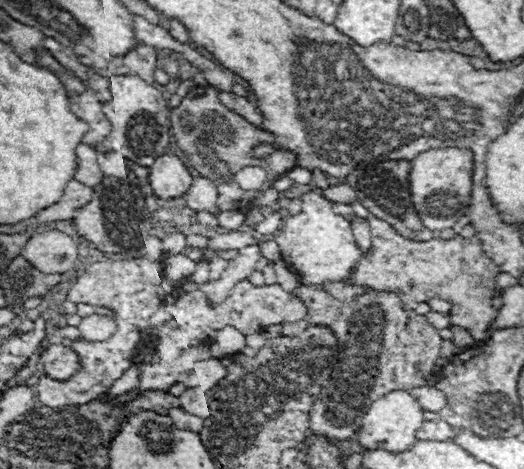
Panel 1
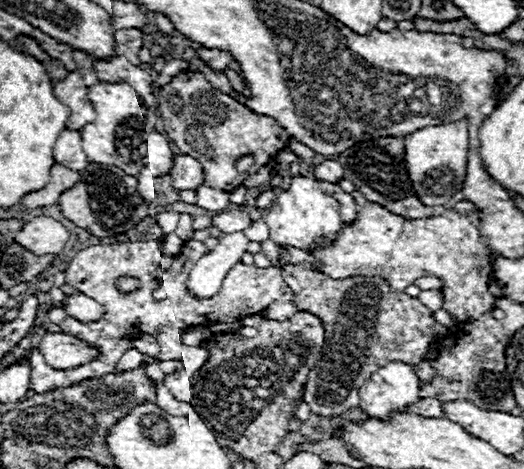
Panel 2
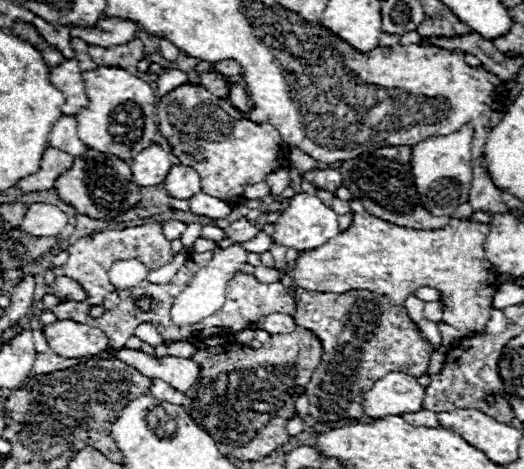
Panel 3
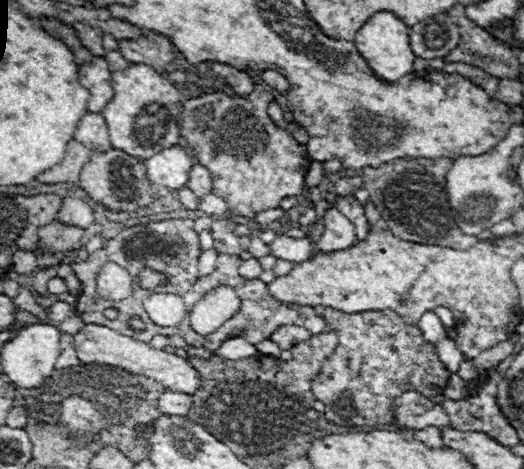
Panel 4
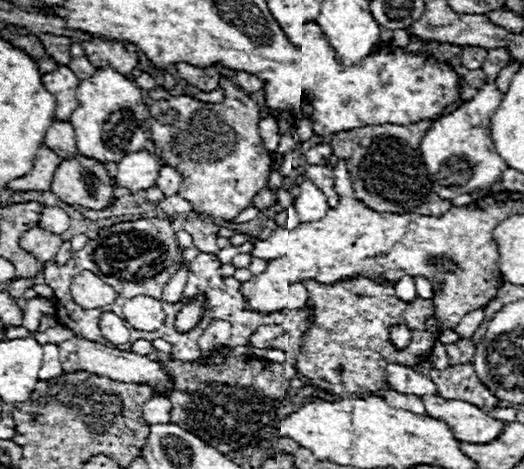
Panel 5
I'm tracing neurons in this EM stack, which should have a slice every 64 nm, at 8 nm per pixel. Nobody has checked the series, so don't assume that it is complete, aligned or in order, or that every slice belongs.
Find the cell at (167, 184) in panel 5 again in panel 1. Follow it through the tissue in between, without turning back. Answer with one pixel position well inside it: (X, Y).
(204, 195)

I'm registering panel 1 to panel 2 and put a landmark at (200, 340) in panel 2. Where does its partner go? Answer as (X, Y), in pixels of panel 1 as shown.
(206, 357)

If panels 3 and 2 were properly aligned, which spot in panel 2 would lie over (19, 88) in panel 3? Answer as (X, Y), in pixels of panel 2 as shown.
(21, 101)

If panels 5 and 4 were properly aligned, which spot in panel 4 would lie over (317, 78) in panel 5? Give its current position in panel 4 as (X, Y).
(348, 105)

